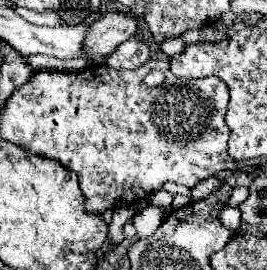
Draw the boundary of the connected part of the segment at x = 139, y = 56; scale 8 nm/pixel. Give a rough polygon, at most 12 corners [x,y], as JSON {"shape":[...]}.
{"shape":[[140,38],[120,44],[106,64],[116,70],[136,70],[150,56]]}

